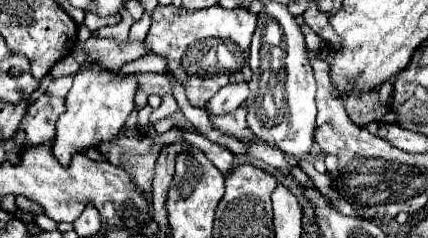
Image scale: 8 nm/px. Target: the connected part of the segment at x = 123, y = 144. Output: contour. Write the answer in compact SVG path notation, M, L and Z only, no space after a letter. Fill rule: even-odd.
M170 129L164 135L156 135L156 137L118 135L114 141L110 141L110 145L102 145L102 149L98 151L104 153L112 165L132 173L132 179L142 193L150 193L154 179L154 163L162 147L170 143L184 143L180 129Z

